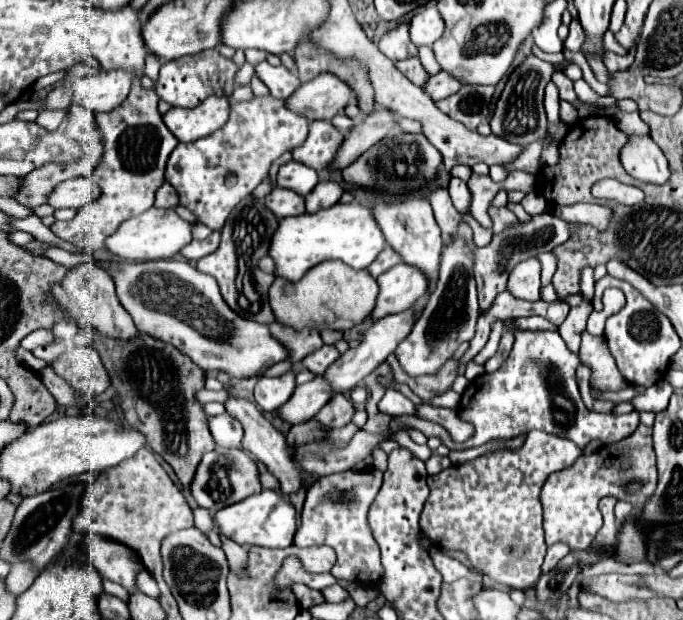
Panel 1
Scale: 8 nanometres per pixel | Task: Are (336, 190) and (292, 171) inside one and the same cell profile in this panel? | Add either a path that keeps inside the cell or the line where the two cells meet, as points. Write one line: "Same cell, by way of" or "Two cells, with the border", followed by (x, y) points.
Two cells, with the border (304, 197), (307, 196), (307, 194), (310, 194), (313, 191), (313, 188), (322, 179)

